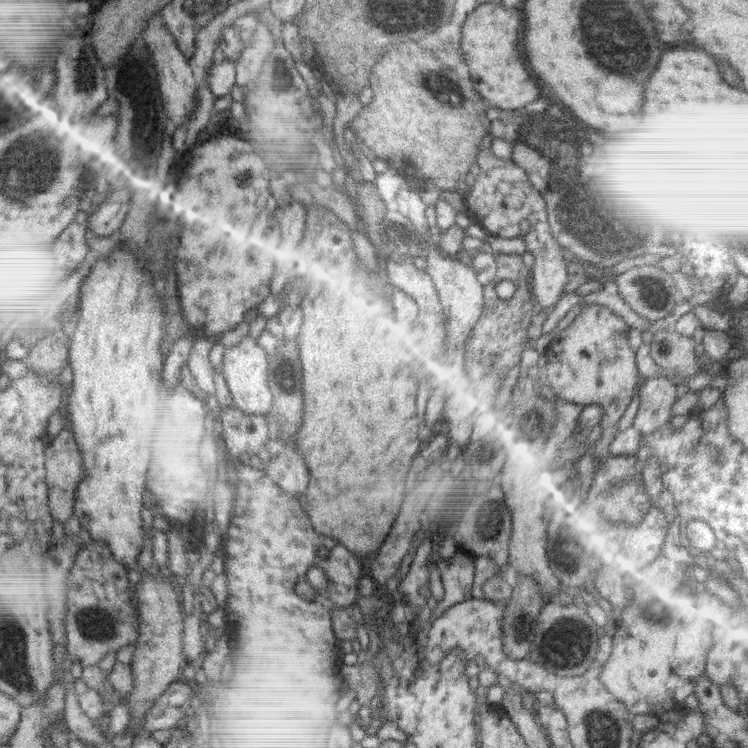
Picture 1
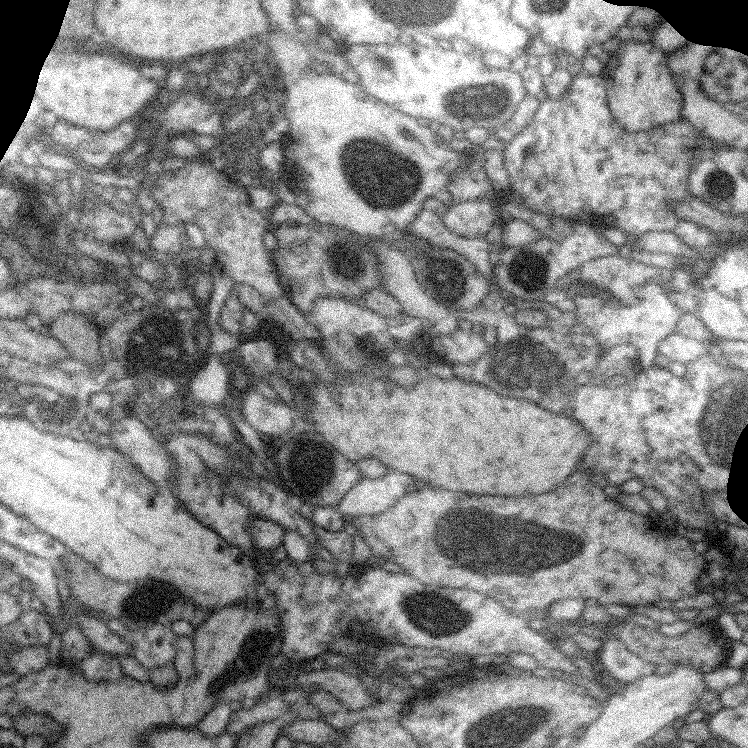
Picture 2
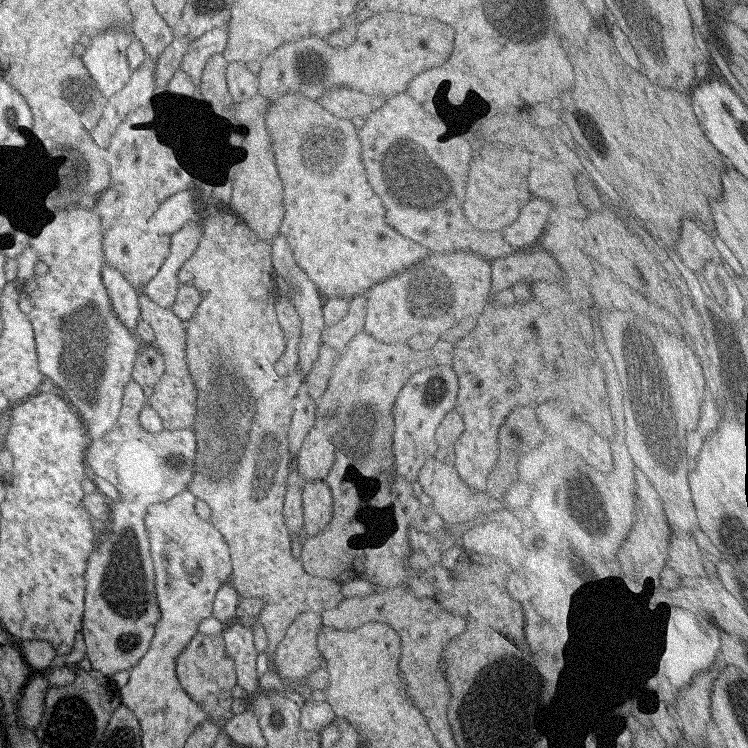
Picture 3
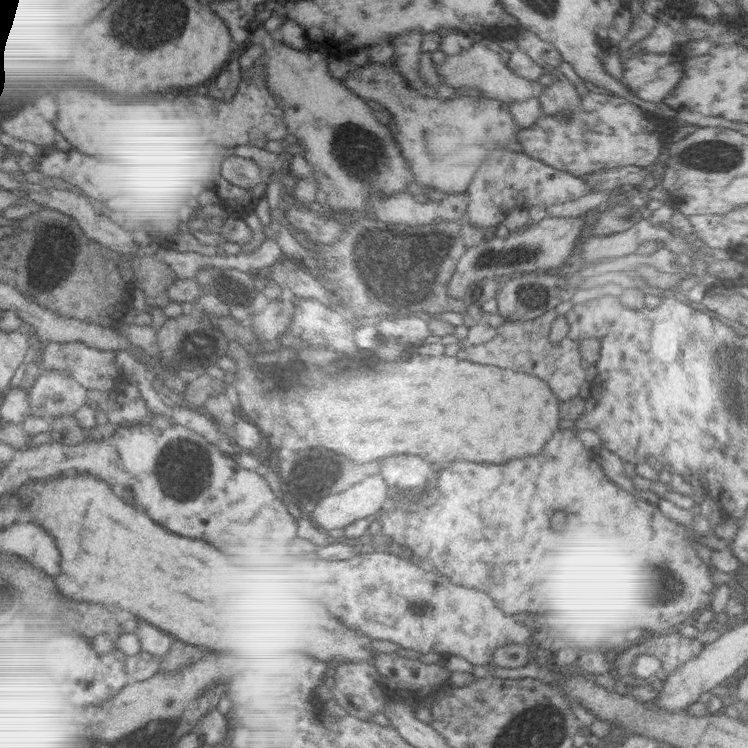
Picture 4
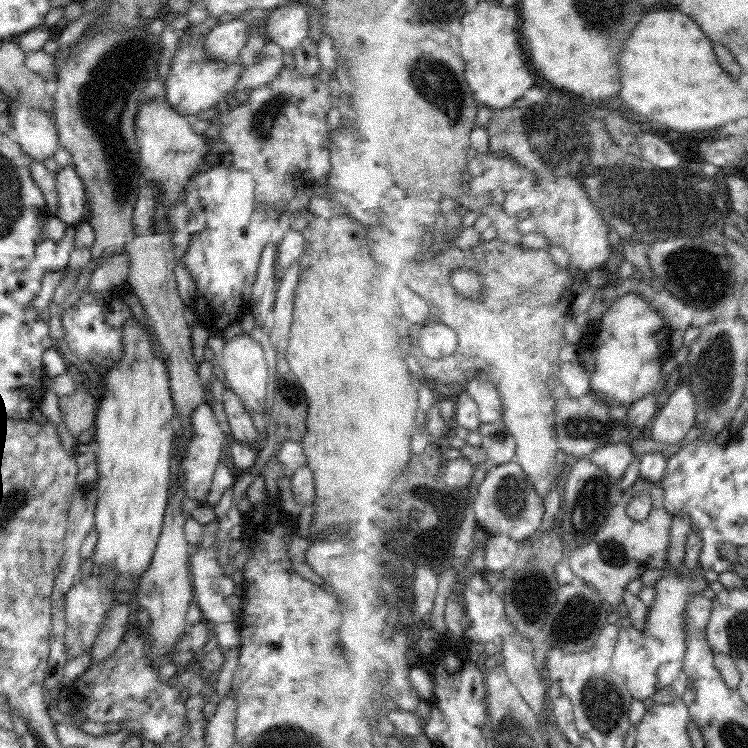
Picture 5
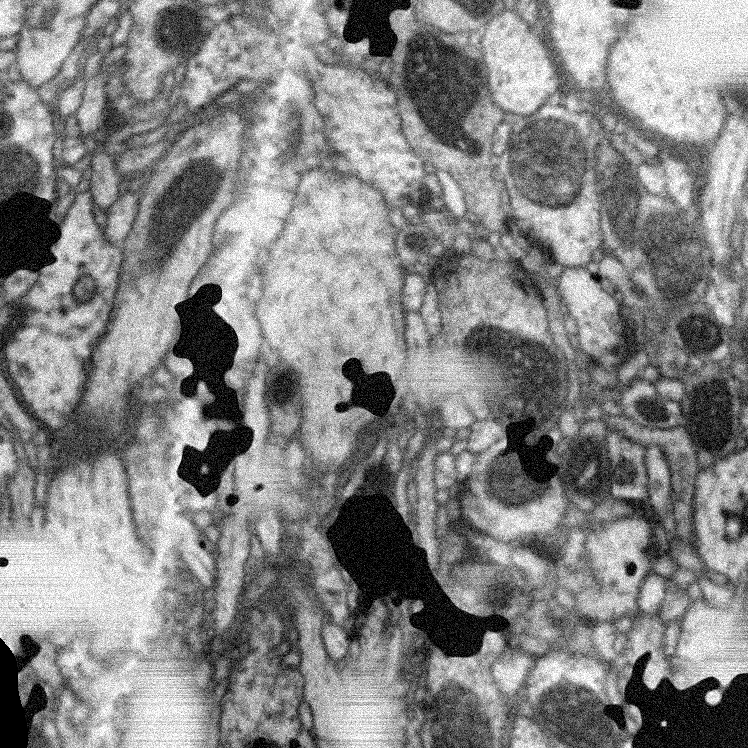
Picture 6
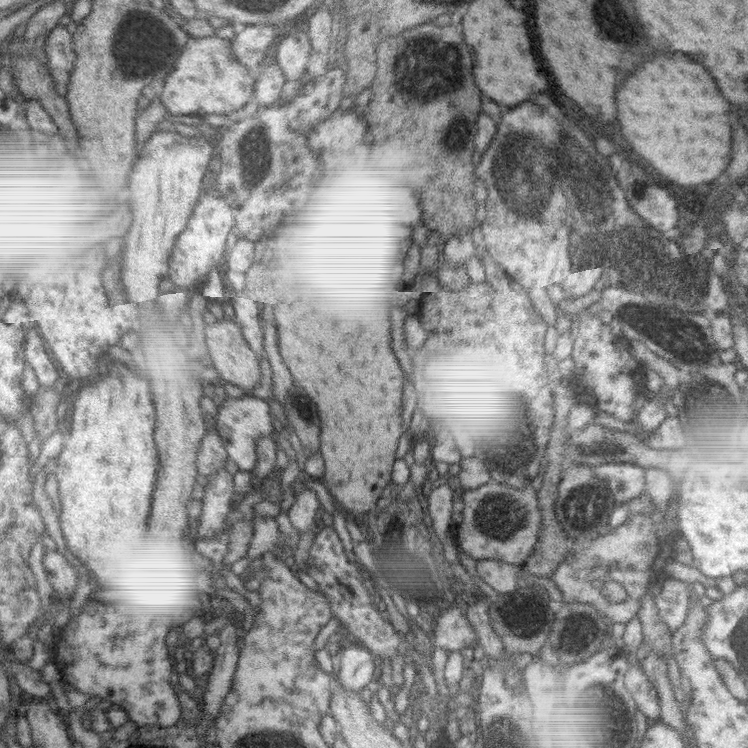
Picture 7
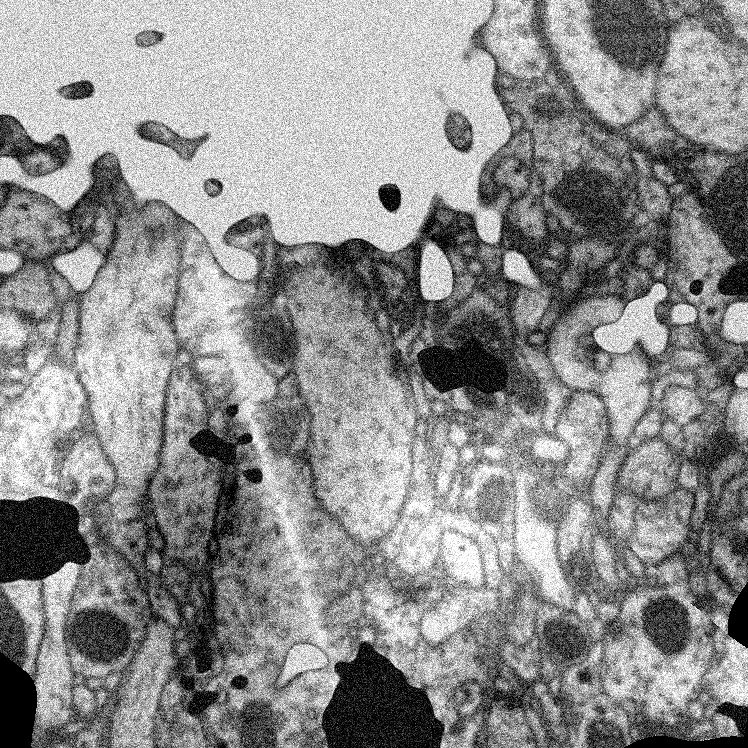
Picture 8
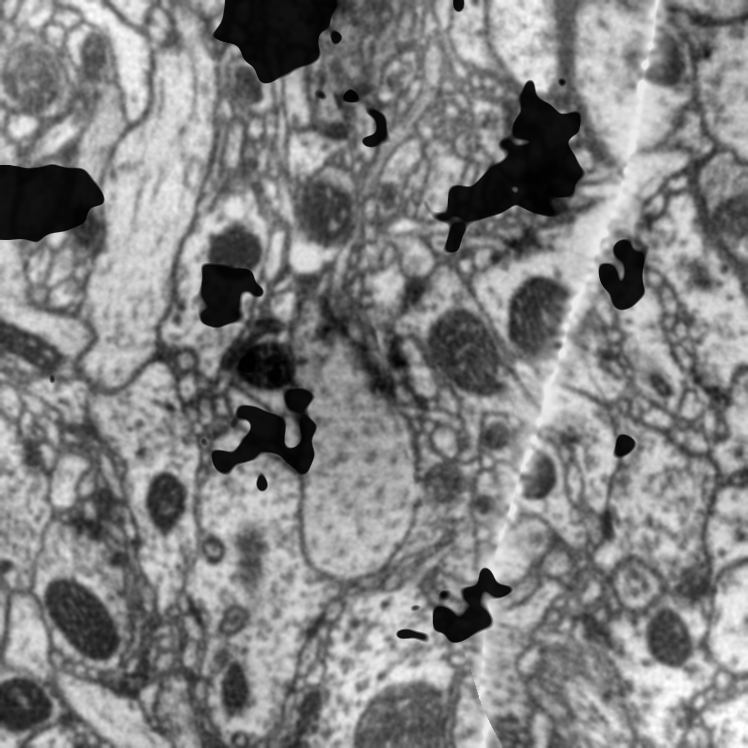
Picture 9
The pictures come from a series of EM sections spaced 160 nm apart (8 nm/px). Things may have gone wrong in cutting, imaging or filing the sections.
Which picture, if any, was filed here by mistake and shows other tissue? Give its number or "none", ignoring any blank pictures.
3

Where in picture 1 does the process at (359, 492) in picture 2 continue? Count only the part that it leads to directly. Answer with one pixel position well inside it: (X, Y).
(244, 369)

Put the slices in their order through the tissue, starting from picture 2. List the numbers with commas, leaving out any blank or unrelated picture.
2, 9, 4, 8, 1, 5, 7, 6

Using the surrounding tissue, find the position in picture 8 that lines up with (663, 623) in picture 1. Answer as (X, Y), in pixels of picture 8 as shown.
(665, 629)

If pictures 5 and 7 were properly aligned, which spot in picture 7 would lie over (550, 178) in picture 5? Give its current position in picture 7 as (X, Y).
(558, 200)

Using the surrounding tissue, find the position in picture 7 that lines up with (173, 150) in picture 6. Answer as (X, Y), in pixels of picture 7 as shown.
(146, 154)

